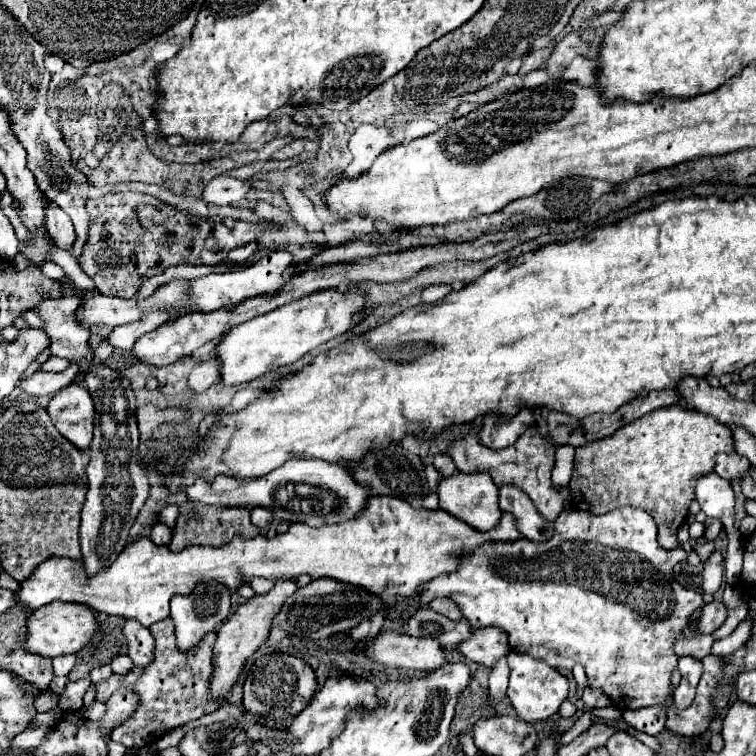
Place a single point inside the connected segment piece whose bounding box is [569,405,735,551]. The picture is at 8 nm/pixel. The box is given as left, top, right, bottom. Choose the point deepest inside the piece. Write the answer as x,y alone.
653,464

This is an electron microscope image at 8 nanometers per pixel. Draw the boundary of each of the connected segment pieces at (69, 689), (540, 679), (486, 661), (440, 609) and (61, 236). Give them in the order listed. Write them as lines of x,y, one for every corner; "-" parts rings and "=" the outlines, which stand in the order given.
88,678
79,681
69,681
59,696
58,707
64,711
79,710
83,707
83,697
90,687
=
511,651
507,655
507,663
511,669
507,697
509,697
511,705
515,707
517,715
523,721
545,721
551,715
555,715
559,711
559,705
567,699
567,693
569,693
567,677
561,675
557,669
549,667
545,661
533,659
529,655
521,655
515,651
=
497,627
477,629
477,635
473,635
473,639
467,639
465,643
461,643
457,649
467,659
471,659
479,665
485,665
489,669
495,667
495,663
511,651
505,631
501,631
=
435,597
435,599
429,603
429,607
431,607
433,611
449,617
449,619
461,619
461,609
457,607
455,601
451,601
451,599
447,599
447,597
=
49,201
45,207
45,225
49,233
55,237
57,245
63,249
69,249
69,243
73,243
73,223
61,207

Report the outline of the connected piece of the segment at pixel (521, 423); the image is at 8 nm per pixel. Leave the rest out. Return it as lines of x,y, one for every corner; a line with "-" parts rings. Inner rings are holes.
523,407
519,413
515,413
511,419
501,419
495,413
483,415
483,427
479,433
479,439
483,445
491,449
503,449
509,447
519,435
527,431
527,427
533,425
533,409
-
491,417
495,421
491,421

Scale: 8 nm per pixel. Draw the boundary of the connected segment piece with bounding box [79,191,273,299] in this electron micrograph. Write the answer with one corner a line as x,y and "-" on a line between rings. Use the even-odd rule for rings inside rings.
101,193
87,199
87,211
89,211
89,243
85,245
85,251
81,255
81,269
93,279
97,291
101,295
117,295
125,299
133,299
145,279
151,279
159,273
163,273
171,265
209,265
219,263
227,259
227,253
237,247
245,245
249,241
255,241
257,235
267,233
267,229
273,229
269,223
249,223
239,221
233,229
227,229
223,223
203,219
185,211
177,211
167,203
153,201
141,205
141,193

